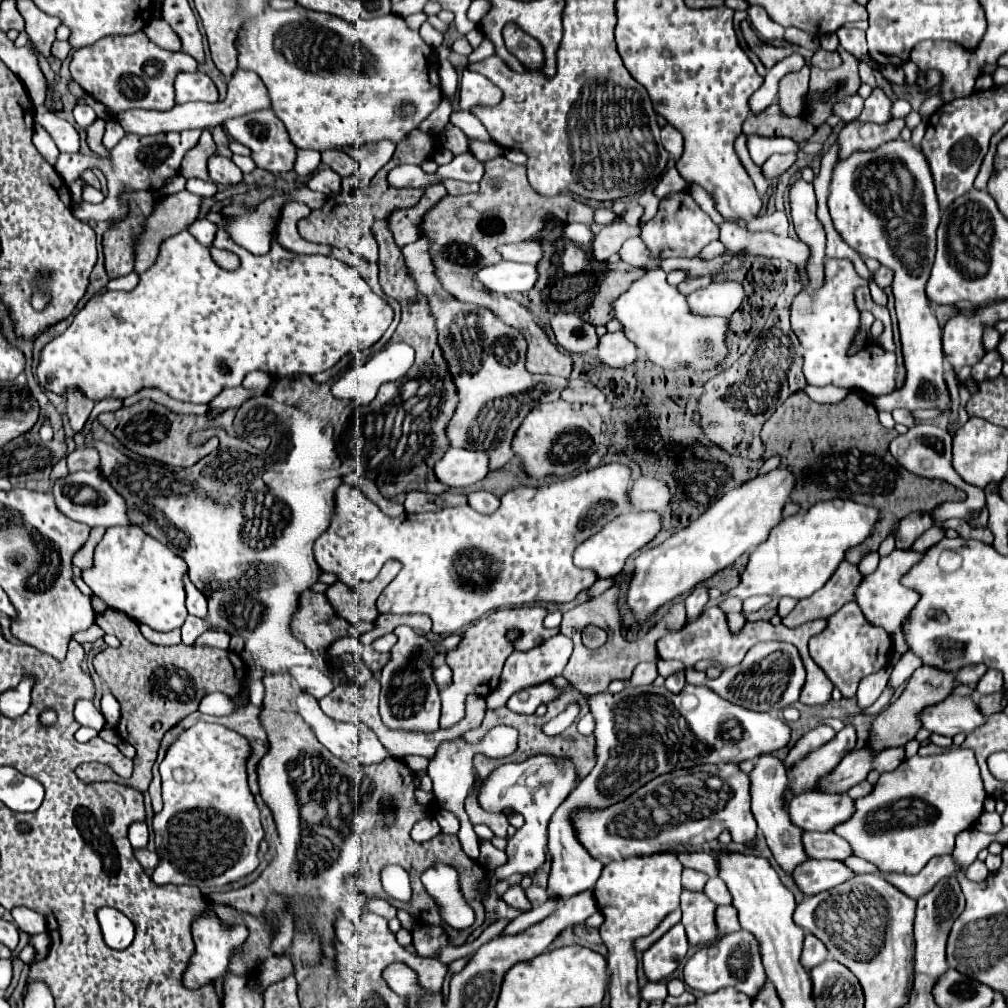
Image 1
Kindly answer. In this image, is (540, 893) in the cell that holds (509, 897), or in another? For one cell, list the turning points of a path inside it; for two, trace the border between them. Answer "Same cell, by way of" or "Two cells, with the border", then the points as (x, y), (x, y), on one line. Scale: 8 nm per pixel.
Two cells, with the border (524, 890), (527, 899), (529, 899), (531, 905), (534, 908)

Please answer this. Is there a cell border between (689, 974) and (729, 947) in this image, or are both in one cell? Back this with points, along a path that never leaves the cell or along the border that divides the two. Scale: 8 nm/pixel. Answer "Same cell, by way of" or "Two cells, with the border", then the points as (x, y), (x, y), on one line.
Same cell, by way of (704, 975), (711, 969)

